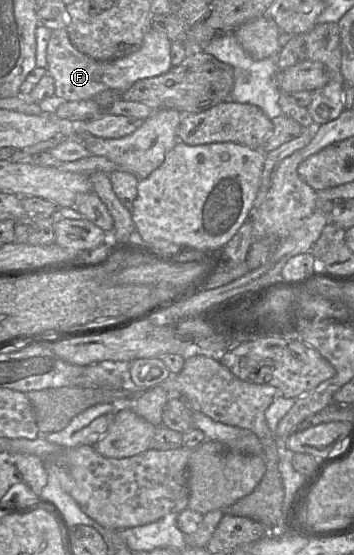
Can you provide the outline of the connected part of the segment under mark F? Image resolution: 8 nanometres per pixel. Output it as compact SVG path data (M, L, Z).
M66 28L56 29L51 32L47 47L47 73L54 79L55 95L65 101L93 99L108 89L116 90L120 97L136 81L164 74L172 67L171 44L163 33L150 28L137 51L121 58L99 61L78 51L71 43Z

